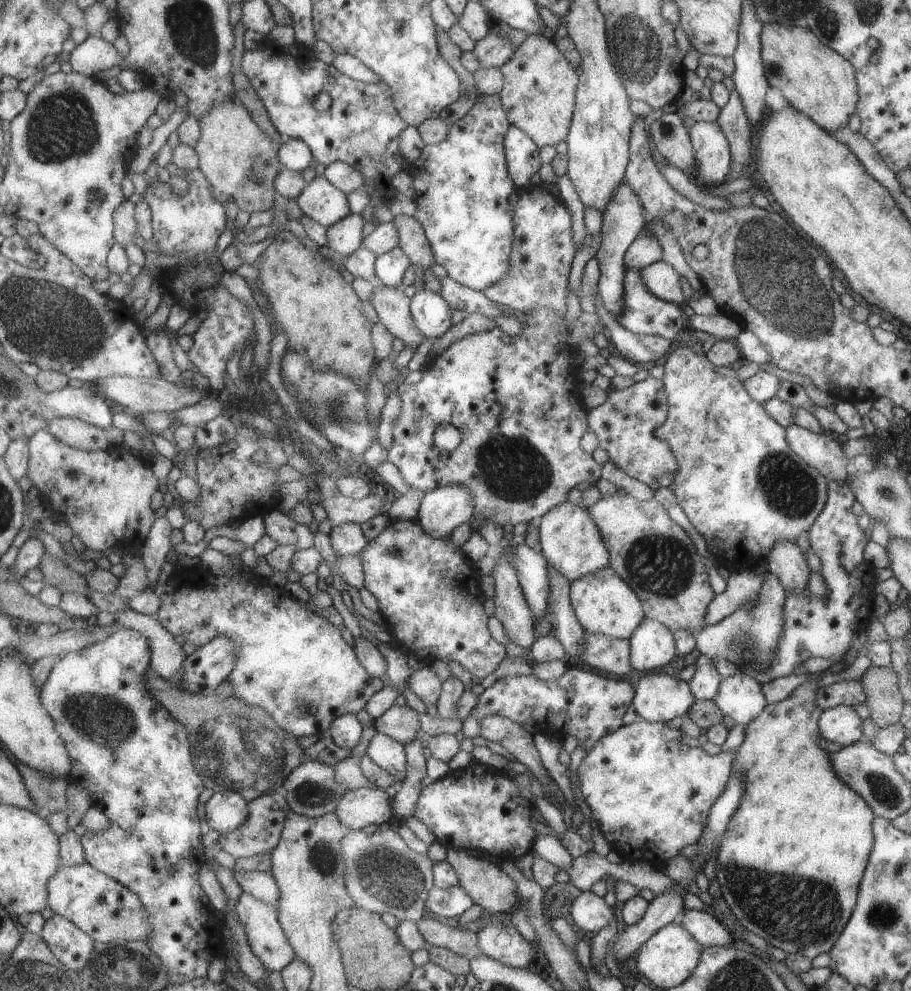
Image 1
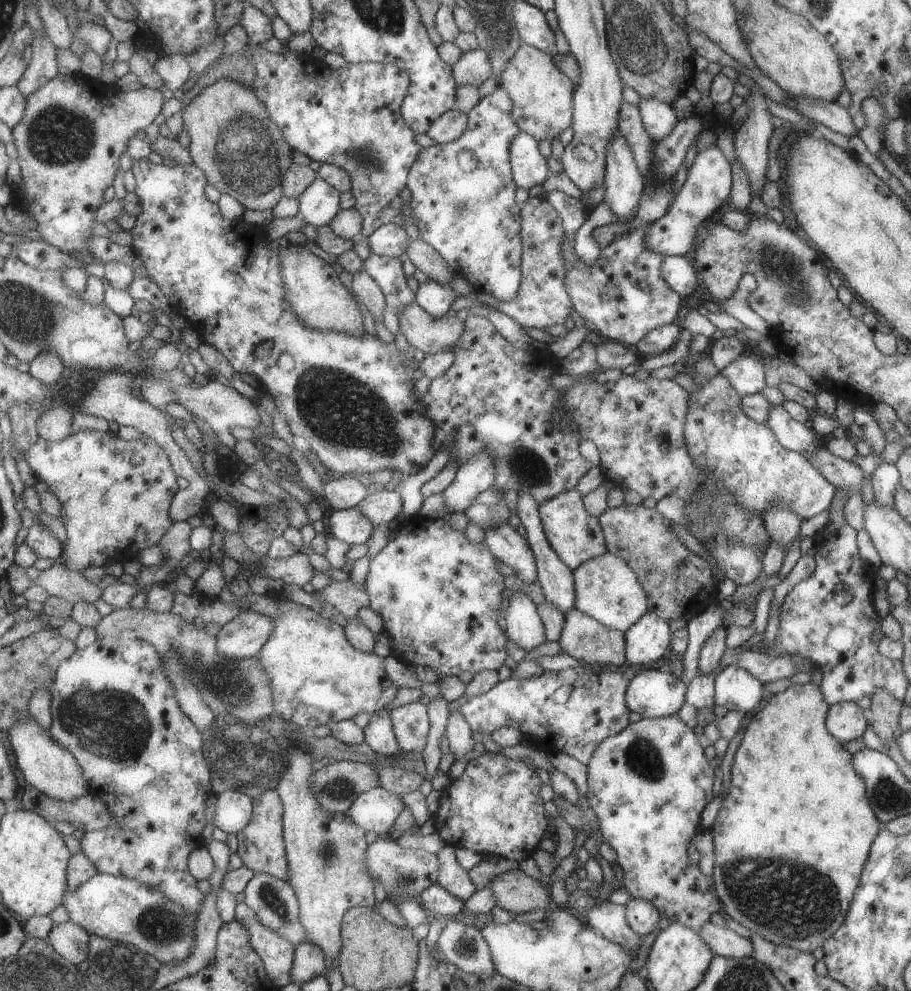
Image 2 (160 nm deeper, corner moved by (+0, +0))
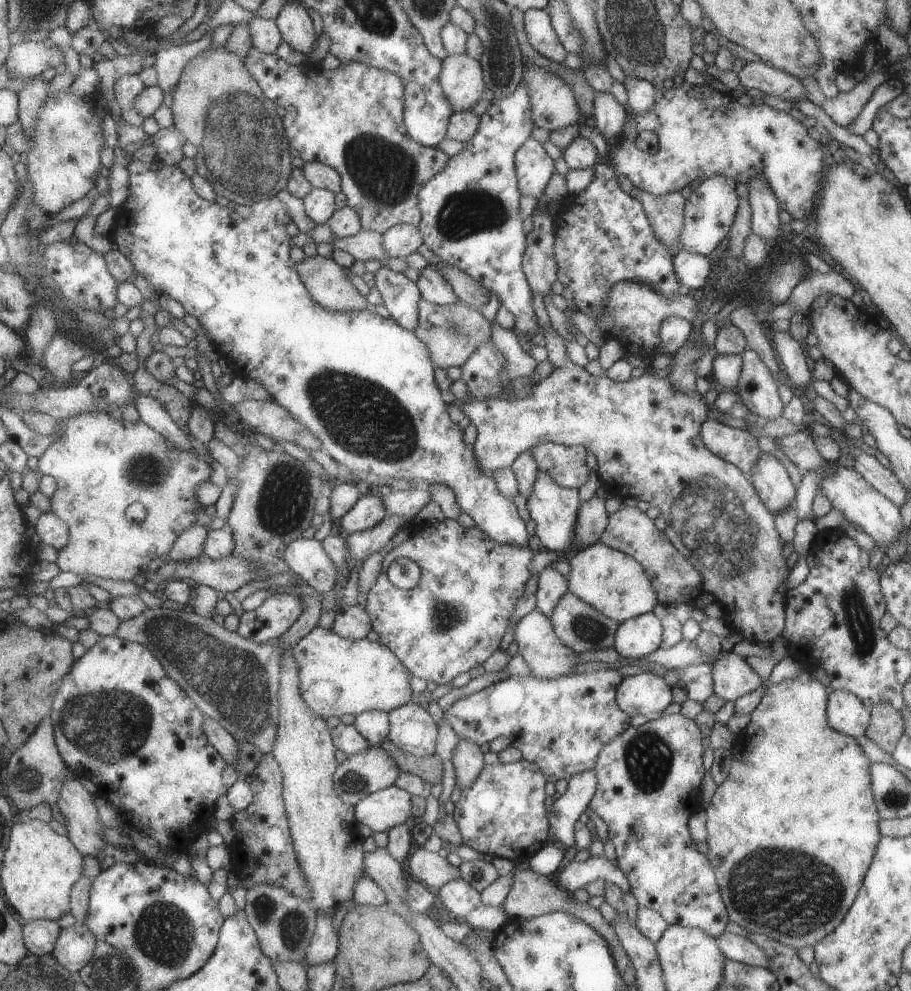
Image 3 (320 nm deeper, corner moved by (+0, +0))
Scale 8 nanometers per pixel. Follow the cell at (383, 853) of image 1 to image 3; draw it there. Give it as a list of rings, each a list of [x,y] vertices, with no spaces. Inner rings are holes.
[[[418,848],[407,862],[407,870],[416,880],[427,886],[441,888],[444,884],[462,878],[460,867],[453,866],[446,857]]]

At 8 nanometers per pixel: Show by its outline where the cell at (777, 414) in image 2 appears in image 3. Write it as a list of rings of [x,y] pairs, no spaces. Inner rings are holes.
[[[743,349],[735,392],[749,413],[772,419],[781,416],[783,404],[777,395],[777,382],[767,365],[751,349]]]

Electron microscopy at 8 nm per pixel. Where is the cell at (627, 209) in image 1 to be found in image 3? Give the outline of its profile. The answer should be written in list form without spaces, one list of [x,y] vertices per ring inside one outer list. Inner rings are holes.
[[[595,91],[594,113],[591,123],[607,140],[620,139],[622,124],[626,119],[627,109],[607,91]]]

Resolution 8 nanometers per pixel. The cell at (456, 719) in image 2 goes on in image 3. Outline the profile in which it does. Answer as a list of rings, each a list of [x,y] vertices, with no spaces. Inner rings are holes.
[[[467,739],[460,740],[453,766],[456,775],[455,784],[461,792],[470,787],[481,776],[482,770],[486,766],[483,754],[478,744]]]

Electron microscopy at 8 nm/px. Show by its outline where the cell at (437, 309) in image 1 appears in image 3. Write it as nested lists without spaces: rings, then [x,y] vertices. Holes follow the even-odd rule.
[[[427,264],[416,283],[420,286],[422,298],[433,304],[452,305],[461,300],[447,275],[435,265]]]

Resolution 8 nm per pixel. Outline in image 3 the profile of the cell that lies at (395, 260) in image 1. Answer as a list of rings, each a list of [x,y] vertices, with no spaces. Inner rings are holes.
[[[383,266],[376,272],[376,288],[390,316],[407,330],[416,332],[420,325],[420,286],[405,274]]]

